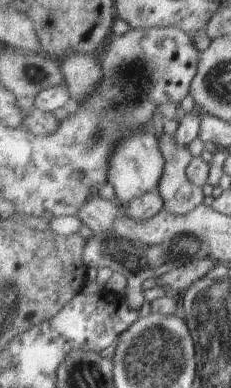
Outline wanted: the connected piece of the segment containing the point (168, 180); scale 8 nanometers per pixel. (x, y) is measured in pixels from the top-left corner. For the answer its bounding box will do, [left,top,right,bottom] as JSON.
[159,133,204,215]

